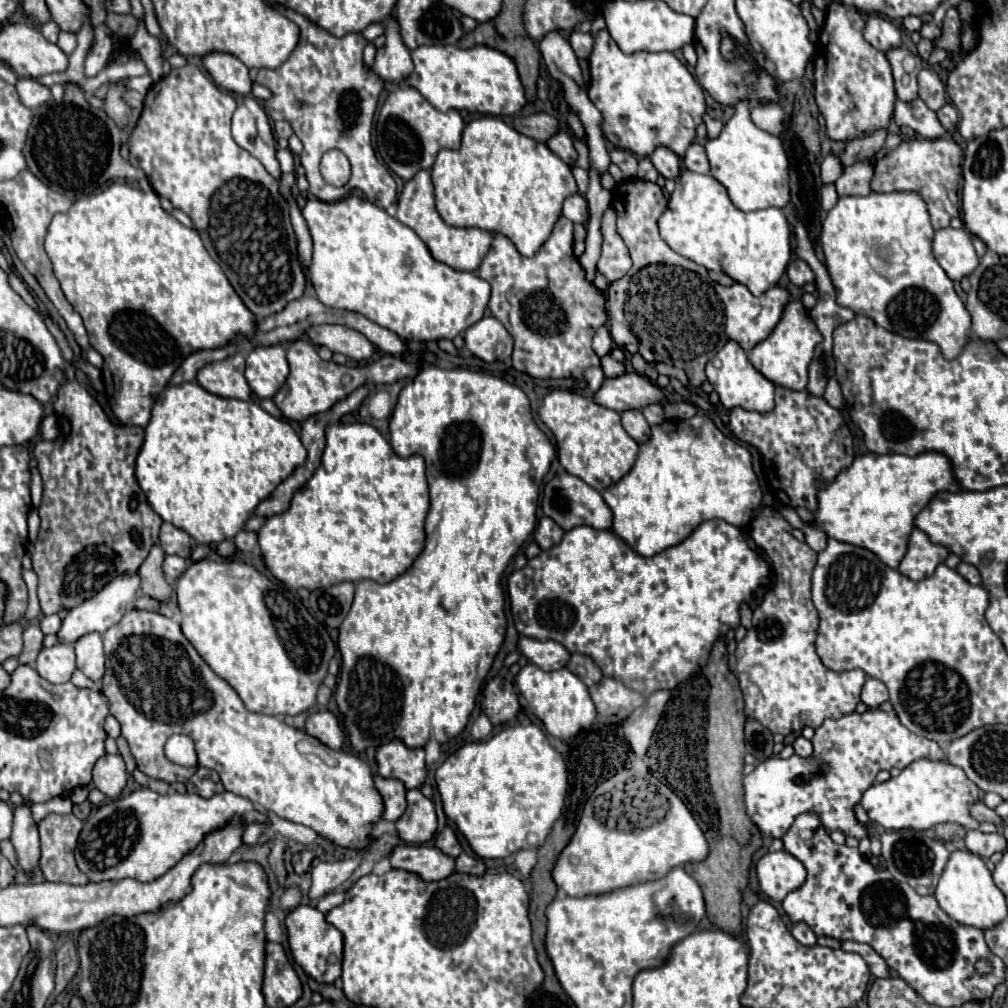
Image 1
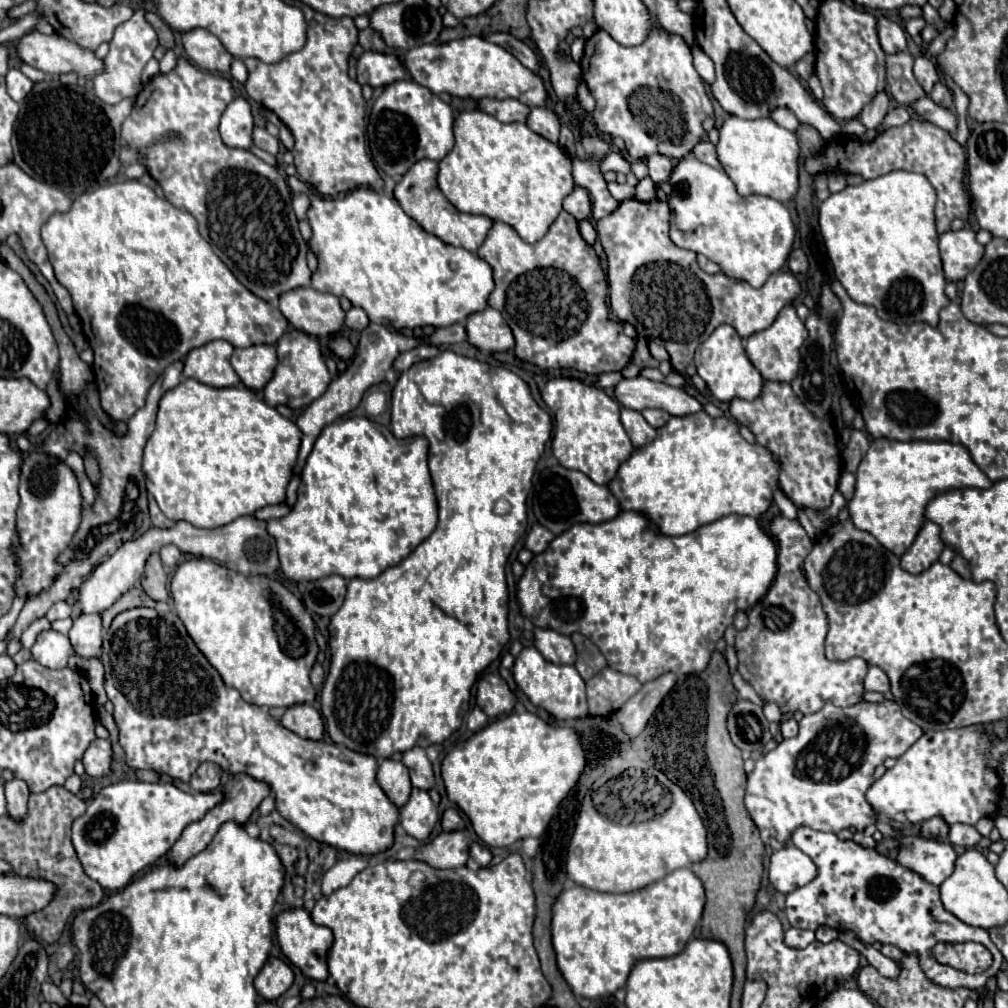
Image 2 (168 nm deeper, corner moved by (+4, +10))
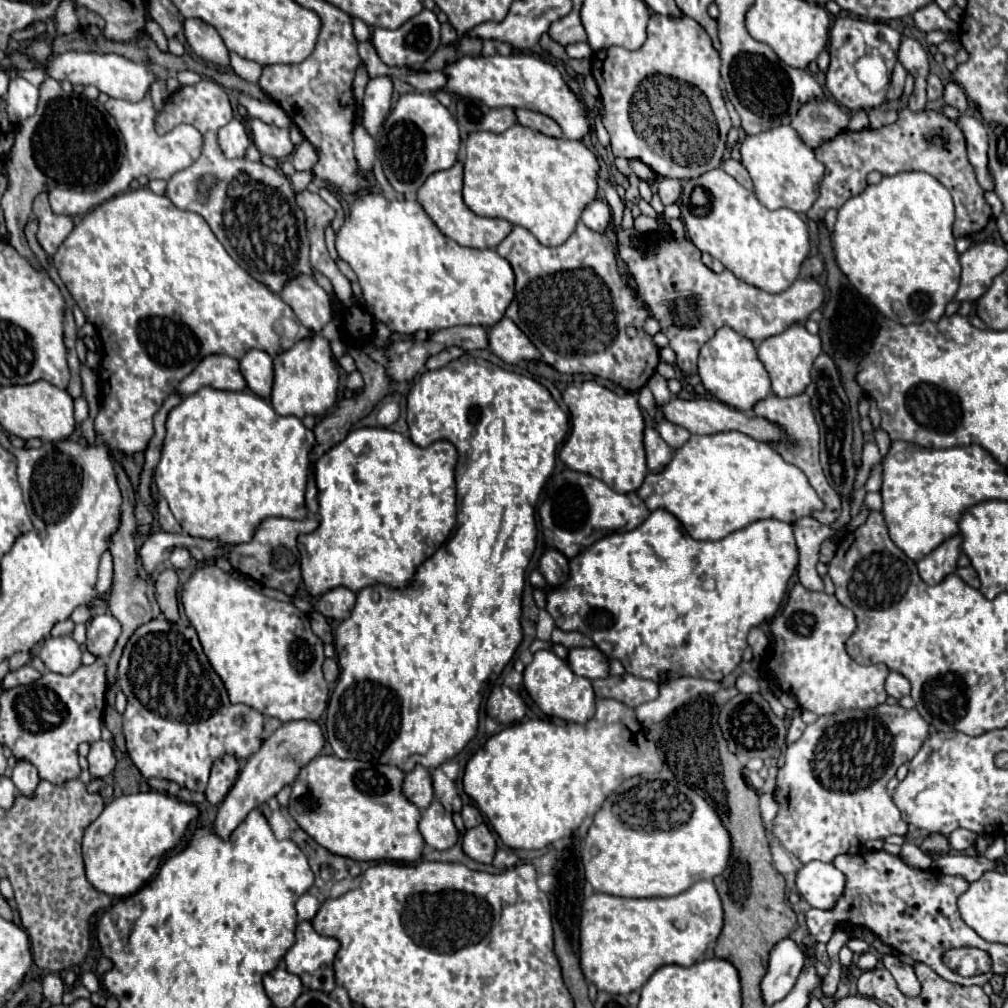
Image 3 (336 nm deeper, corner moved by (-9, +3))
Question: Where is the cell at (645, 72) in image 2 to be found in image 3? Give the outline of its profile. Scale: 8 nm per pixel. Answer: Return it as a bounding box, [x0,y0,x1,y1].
[593,13,731,179]

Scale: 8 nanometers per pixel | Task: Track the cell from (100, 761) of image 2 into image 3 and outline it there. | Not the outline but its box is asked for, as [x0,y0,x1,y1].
[87,739,115,777]

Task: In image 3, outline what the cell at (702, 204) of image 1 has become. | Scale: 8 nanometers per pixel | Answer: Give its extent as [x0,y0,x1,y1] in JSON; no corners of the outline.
[681,169,809,293]

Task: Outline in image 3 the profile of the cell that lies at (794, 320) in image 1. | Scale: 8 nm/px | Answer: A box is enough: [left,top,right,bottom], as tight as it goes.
[757,323,821,399]

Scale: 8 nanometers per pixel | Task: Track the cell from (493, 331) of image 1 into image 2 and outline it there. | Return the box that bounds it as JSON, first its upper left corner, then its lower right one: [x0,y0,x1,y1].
[466,308,514,352]

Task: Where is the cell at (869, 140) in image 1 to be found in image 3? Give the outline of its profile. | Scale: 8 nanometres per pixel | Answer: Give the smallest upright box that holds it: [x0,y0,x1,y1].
[887,65,907,101]

